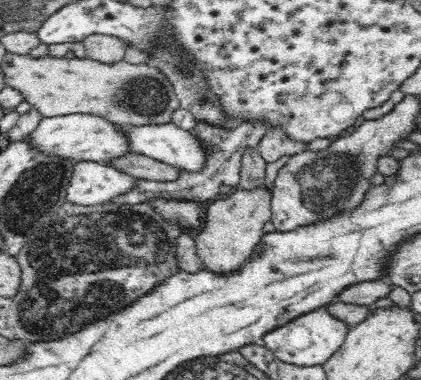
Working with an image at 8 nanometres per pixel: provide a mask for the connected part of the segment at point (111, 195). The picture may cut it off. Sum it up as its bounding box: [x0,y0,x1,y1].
[68,161,142,207]

